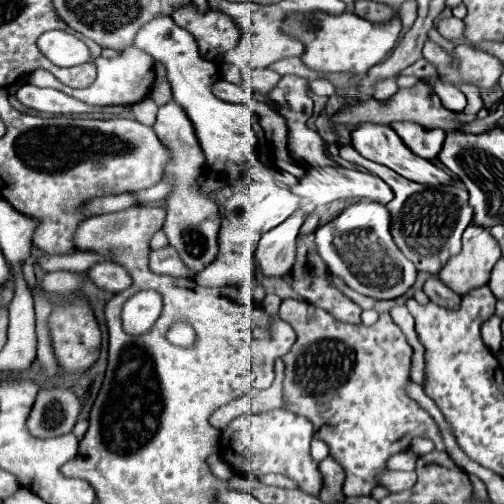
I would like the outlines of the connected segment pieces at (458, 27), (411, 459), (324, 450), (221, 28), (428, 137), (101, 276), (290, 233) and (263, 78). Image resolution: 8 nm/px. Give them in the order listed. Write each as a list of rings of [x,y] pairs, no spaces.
[[[442,17],[442,19],[438,19],[436,29],[444,39],[456,39],[462,35],[464,23],[462,23],[462,19],[456,19],[456,17],[448,17],[448,19]]]
[[[410,449],[392,457],[392,469],[400,469],[400,471],[414,471],[414,463],[416,463],[416,455],[414,455]]]
[[[312,440],[311,441],[311,456],[314,460],[321,462],[329,455],[328,446],[323,441]]]
[[[188,3],[186,7],[172,11],[172,19],[196,37],[200,55],[210,61],[222,53],[232,51],[240,41],[240,27],[236,27],[230,15],[216,9],[202,13],[194,3]]]
[[[400,121],[400,123],[390,123],[390,127],[398,133],[398,137],[404,141],[404,145],[424,157],[424,159],[436,159],[436,155],[440,153],[440,147],[444,145],[446,139],[446,131],[442,129],[424,129],[416,123],[408,123],[408,121]]]
[[[98,261],[86,273],[90,281],[96,283],[96,287],[110,291],[110,293],[120,293],[132,283],[128,271],[114,261]]]
[[[296,211],[278,227],[266,231],[256,247],[256,261],[266,277],[284,277],[290,272],[296,257],[296,235],[304,213]]]
[[[260,69],[252,77],[252,85],[260,95],[268,95],[276,87],[278,81],[280,81],[280,75],[270,71],[270,69]]]

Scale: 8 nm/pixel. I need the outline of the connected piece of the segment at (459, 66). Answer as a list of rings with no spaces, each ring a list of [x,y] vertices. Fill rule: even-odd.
[[[426,41],[422,57],[430,65],[434,65],[438,77],[450,85],[474,83],[478,89],[490,91],[498,85],[498,79],[502,75],[502,63],[496,57],[484,51],[476,51],[468,45],[460,45],[452,53],[448,53],[440,45]]]

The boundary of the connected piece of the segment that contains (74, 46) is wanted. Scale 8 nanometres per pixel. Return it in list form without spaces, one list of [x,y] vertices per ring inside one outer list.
[[[48,31],[38,39],[40,51],[56,65],[78,65],[90,59],[88,47],[70,33]]]

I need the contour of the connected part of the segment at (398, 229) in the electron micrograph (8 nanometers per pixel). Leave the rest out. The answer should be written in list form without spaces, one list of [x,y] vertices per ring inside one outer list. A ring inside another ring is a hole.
[[[340,145],[340,157],[364,167],[366,171],[378,175],[384,179],[392,191],[394,199],[386,205],[392,215],[392,237],[394,243],[400,247],[400,251],[416,265],[418,271],[438,275],[448,263],[452,255],[460,251],[460,237],[464,229],[472,223],[472,207],[468,205],[468,191],[458,189],[454,185],[422,185],[412,183],[400,175],[396,175],[392,169],[378,165],[368,159],[360,159],[352,145]]]

